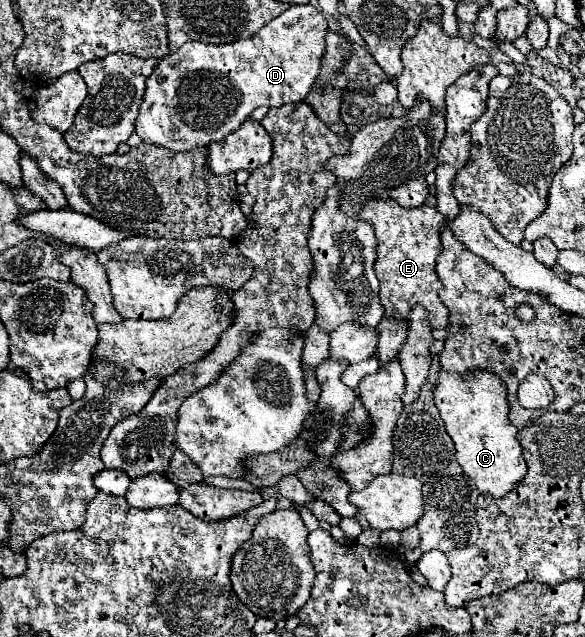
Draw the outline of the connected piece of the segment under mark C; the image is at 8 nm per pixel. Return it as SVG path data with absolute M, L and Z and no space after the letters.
M441 370L437 386L433 390L433 402L445 422L447 434L451 436L451 440L455 444L457 462L461 464L463 472L471 480L475 480L475 486L479 488L479 492L487 492L495 498L511 492L511 488L515 488L515 484L519 484L519 480L523 480L523 476L527 474L527 466L523 460L523 448L521 448L519 440L515 440L517 426L513 426L507 418L509 402L507 402L507 388L505 388L503 380L499 380L497 374L483 372L483 370L475 370L475 372L467 372L467 374L455 374L455 372Z

